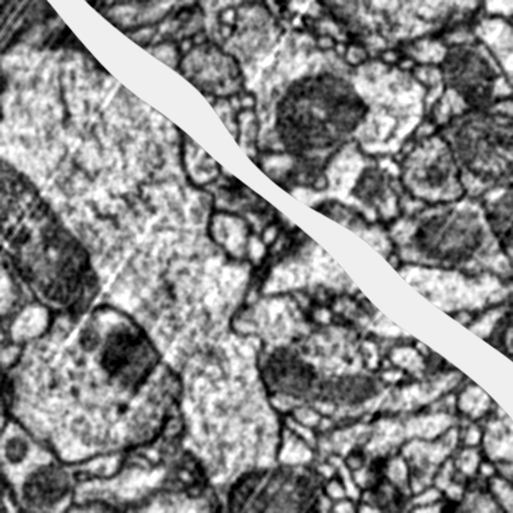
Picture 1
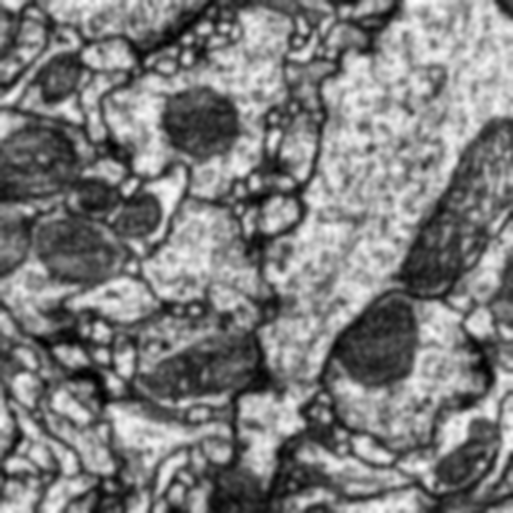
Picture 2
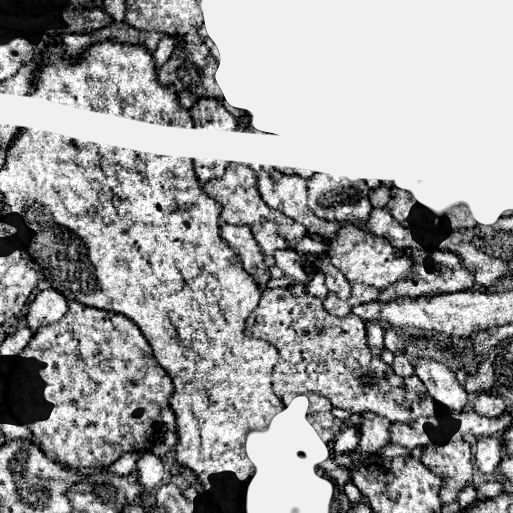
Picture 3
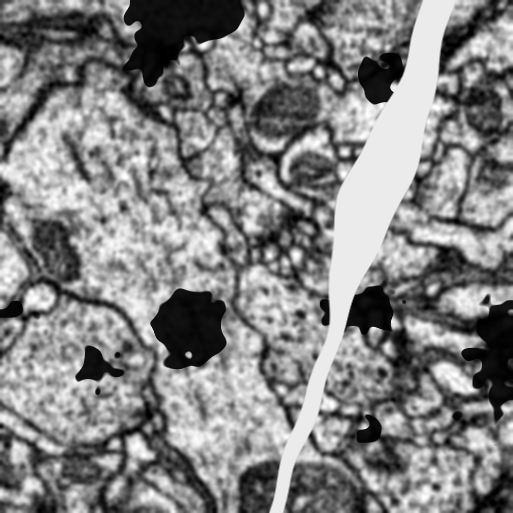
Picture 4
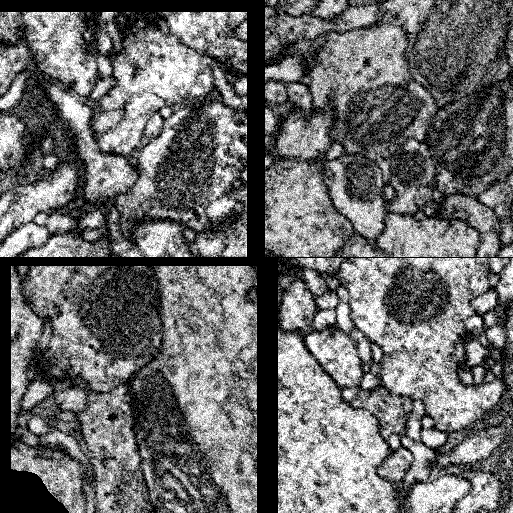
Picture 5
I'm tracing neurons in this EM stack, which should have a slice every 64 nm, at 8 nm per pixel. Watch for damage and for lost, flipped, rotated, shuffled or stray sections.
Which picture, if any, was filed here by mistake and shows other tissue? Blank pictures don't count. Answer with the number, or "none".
none

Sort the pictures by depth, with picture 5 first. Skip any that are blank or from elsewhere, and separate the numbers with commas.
5, 2, 1, 3, 4

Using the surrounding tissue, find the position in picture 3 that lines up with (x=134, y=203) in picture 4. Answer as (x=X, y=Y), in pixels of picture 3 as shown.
(x=146, y=218)

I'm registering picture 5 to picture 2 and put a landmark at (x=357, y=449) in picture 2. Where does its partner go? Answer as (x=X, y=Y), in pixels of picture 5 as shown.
(x=32, y=231)

